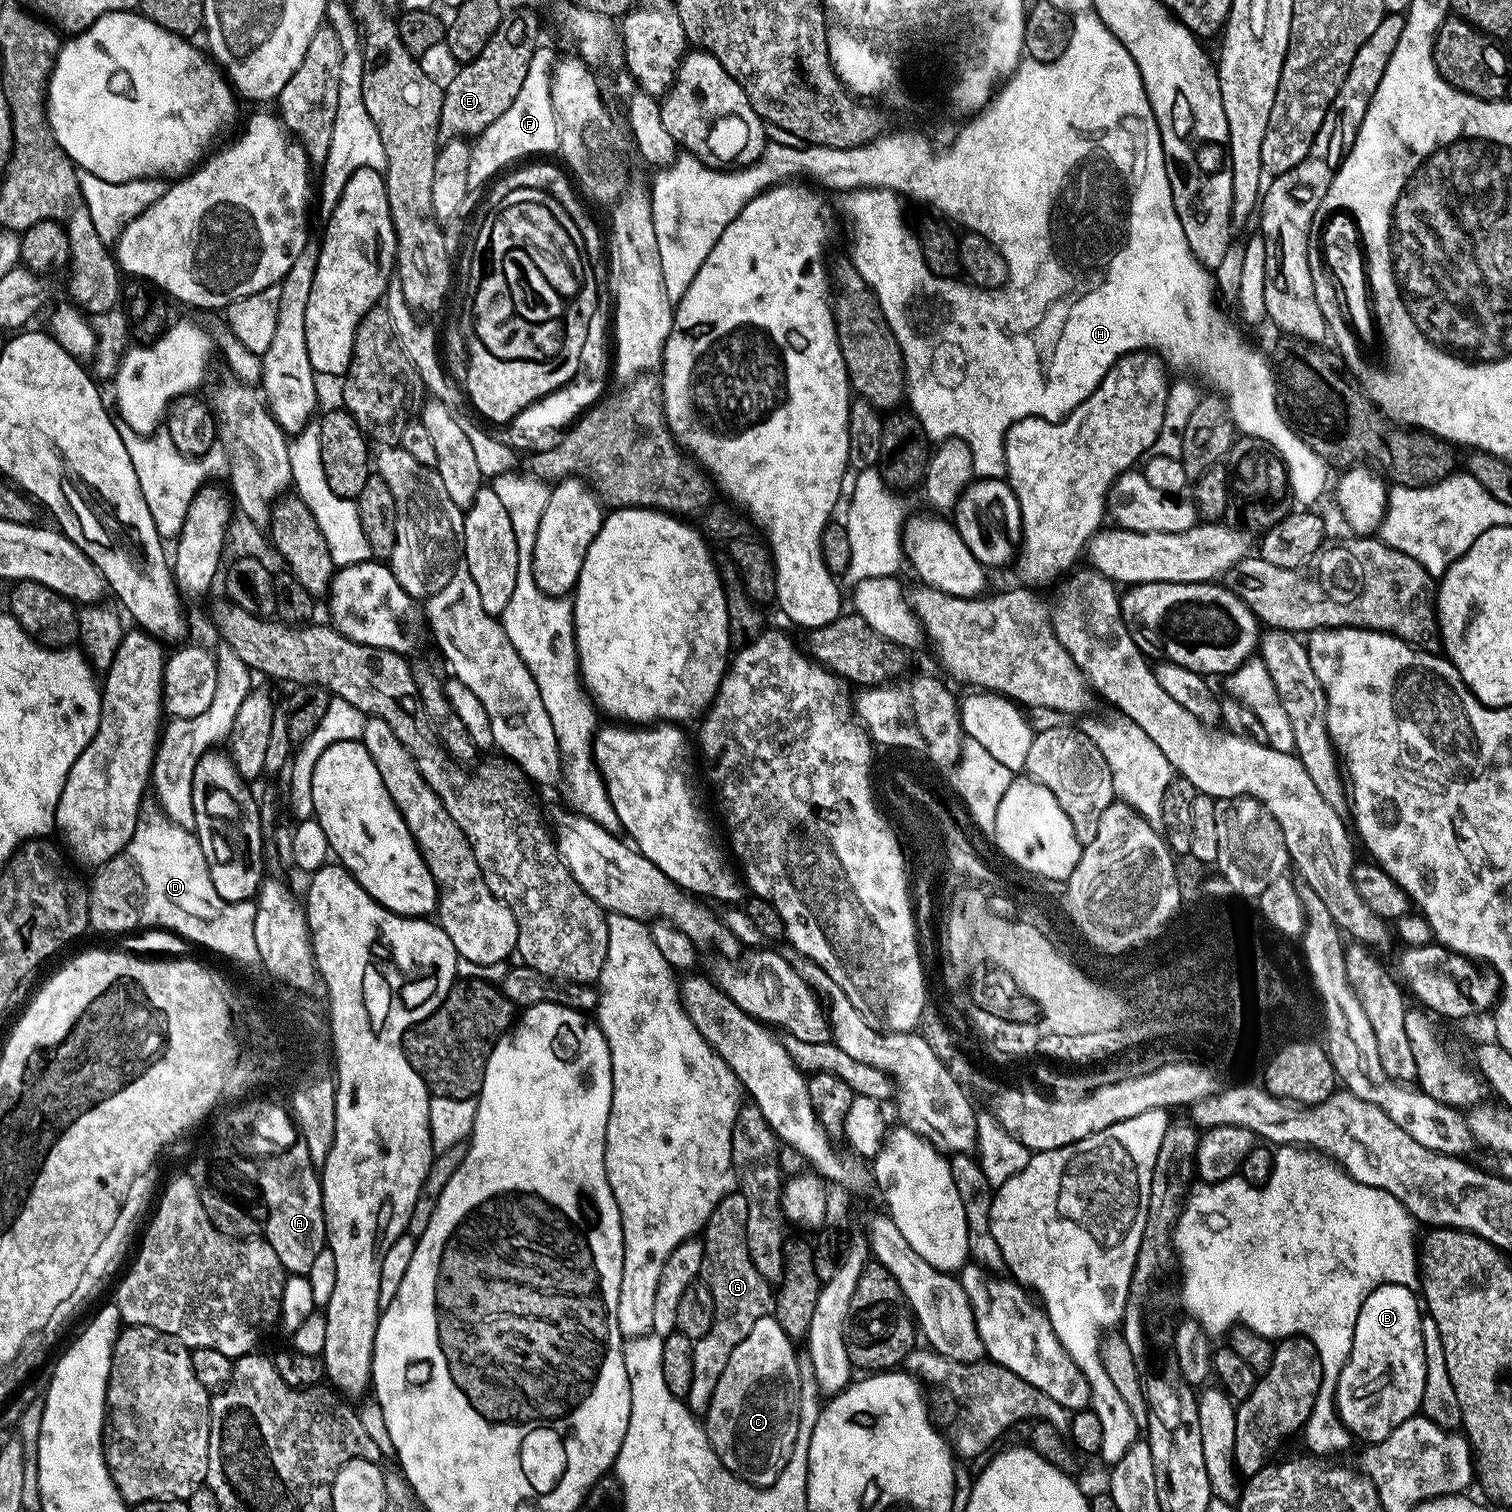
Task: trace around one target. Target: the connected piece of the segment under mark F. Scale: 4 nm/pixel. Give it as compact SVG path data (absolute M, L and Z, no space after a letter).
M537 45L533 57L530 58L525 81L515 95L514 102L505 114L492 122L473 143L469 173L466 177L469 191L476 192L476 189L484 185L498 170L514 160L530 154L555 153L559 149L557 124L554 122L553 102L550 98L551 72L555 61L556 54L550 47Z

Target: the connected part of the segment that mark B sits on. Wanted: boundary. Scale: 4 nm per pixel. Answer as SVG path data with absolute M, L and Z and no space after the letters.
M1383 1284L1373 1290L1358 1310L1354 1342L1346 1366L1336 1383L1336 1409L1349 1433L1368 1444L1382 1442L1402 1422L1420 1412L1422 1390L1426 1386L1426 1354L1422 1342L1420 1317L1422 1304L1412 1288L1401 1284Z

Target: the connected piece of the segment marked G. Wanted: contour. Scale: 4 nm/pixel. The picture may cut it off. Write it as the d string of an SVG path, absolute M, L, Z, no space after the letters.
M743 1191L731 1192L722 1198L722 1202L718 1202L718 1206L714 1206L708 1223L702 1229L704 1246L702 1280L708 1285L710 1294L714 1298L714 1322L710 1330L706 1330L706 1334L702 1334L702 1338L692 1345L694 1379L690 1381L686 1403L696 1414L708 1411L714 1386L718 1384L722 1370L726 1370L726 1362L730 1360L730 1354L734 1354L734 1346L742 1342L742 1338L750 1334L754 1322L758 1322L758 1318L769 1315L773 1307L773 1289L769 1281L764 1280L762 1274L758 1274L758 1270L754 1268L754 1262L744 1241L747 1213L748 1203Z

